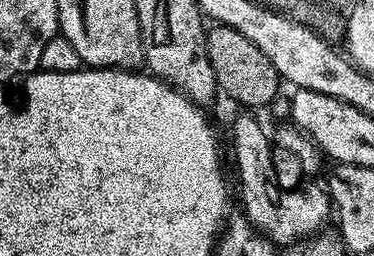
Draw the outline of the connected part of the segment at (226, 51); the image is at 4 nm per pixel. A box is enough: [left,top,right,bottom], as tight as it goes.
[206,24,280,108]

